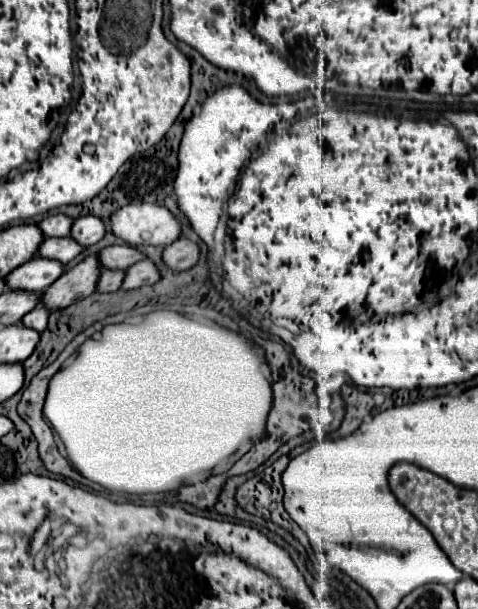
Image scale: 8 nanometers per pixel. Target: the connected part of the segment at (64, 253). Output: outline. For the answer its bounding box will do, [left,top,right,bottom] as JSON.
[37,238,83,262]

